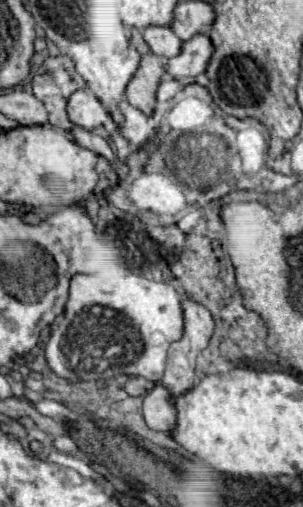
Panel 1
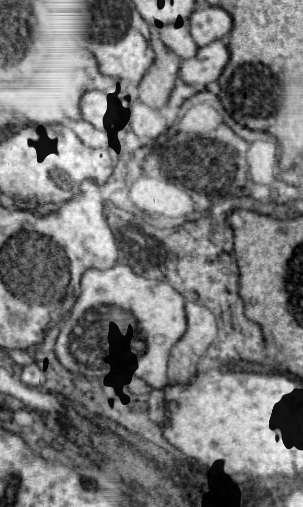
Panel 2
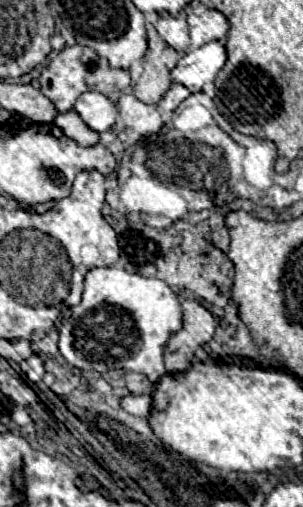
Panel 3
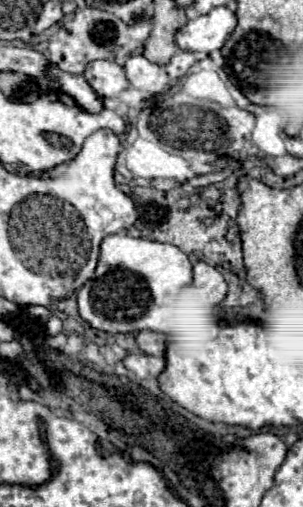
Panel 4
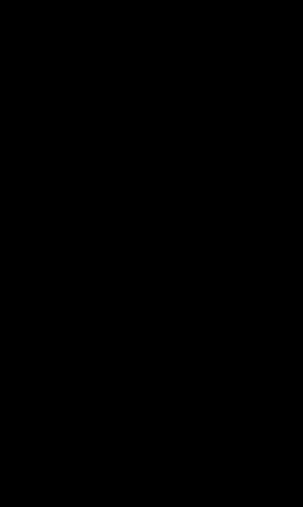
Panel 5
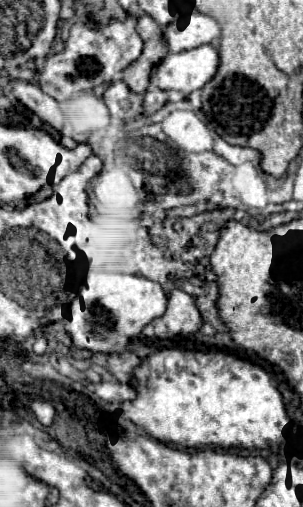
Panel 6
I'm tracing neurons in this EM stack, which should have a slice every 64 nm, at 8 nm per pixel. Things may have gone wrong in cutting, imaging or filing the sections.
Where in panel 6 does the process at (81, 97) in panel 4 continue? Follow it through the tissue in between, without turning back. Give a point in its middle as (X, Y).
(48, 110)

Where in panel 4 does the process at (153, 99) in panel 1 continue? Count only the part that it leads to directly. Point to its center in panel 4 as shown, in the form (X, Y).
(169, 19)

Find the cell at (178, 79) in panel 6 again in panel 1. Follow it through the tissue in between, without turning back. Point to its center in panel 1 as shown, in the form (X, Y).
(193, 60)

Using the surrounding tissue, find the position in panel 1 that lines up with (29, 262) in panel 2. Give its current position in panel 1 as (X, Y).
(19, 265)

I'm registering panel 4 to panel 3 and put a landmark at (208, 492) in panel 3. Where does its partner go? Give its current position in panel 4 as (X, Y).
(227, 456)

